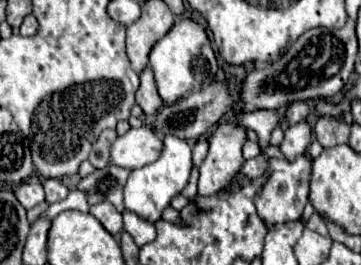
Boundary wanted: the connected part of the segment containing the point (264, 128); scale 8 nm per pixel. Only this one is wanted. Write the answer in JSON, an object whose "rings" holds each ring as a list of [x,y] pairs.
{"rings":[[[256,111],[242,117],[242,125],[256,131],[256,135],[262,141],[262,149],[270,143],[270,133],[280,127],[280,115],[276,111]]]}

